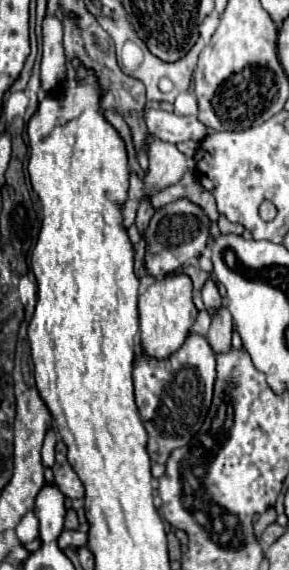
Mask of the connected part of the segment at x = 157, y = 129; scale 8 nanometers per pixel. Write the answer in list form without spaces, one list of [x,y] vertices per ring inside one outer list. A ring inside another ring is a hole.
[[[145,107],[145,123],[151,135],[167,143],[179,141],[201,141],[207,135],[207,127],[195,117],[179,117],[175,113],[167,113],[159,107]]]

